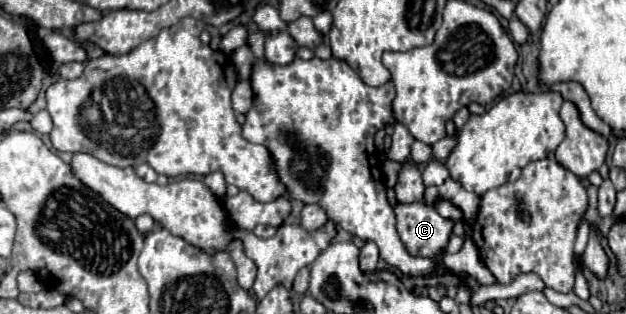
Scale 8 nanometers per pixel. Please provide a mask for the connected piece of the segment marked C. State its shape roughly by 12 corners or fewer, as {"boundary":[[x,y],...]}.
{"boundary":[[423,201],[395,203],[411,255],[435,259],[455,225]]}

